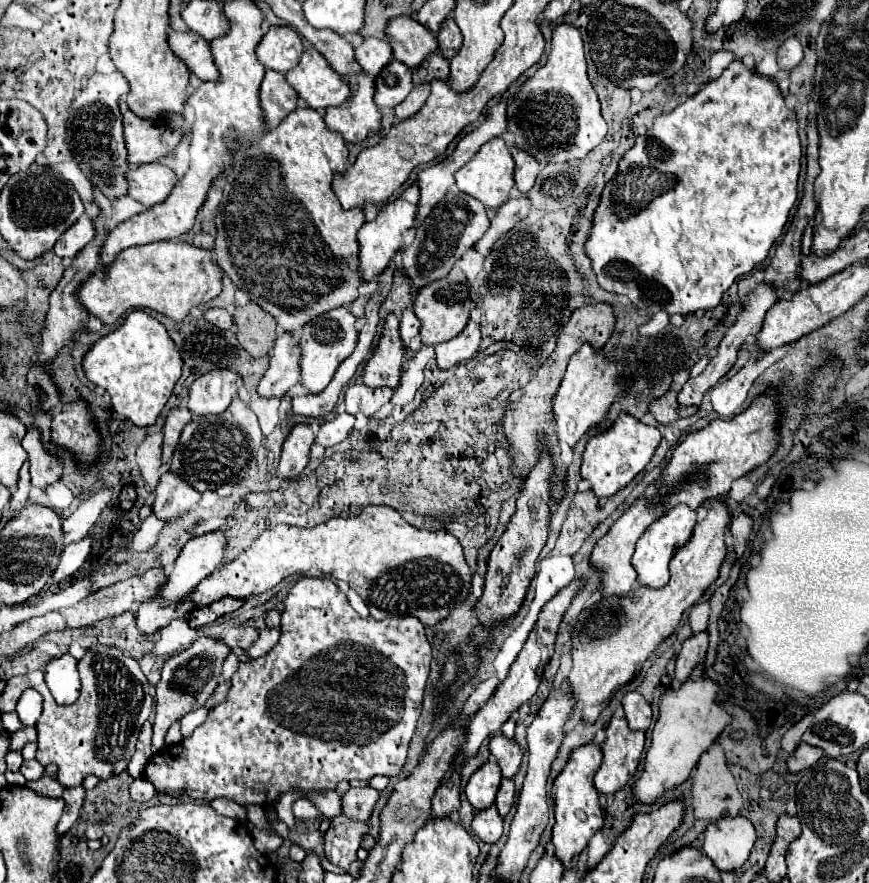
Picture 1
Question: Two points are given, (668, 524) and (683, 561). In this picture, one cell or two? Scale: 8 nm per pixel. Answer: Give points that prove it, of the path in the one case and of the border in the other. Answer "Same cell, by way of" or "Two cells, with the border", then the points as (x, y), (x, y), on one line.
Two cells, with the border (656, 590), (663, 588), (670, 581), (669, 563), (673, 560), (674, 554), (680, 548), (683, 548), (687, 541), (690, 541), (697, 522)

